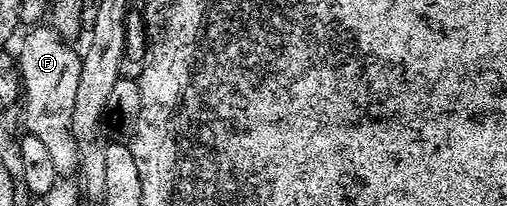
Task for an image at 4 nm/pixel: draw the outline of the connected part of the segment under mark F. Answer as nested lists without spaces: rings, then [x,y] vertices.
[[[42,24],[22,40],[21,54],[19,53],[23,83],[23,126],[27,133],[43,143],[51,161],[55,163],[58,176],[76,175],[79,164],[75,136],[71,136],[71,115],[79,89],[81,54],[69,46],[72,45],[66,39],[59,37],[48,25]]]

